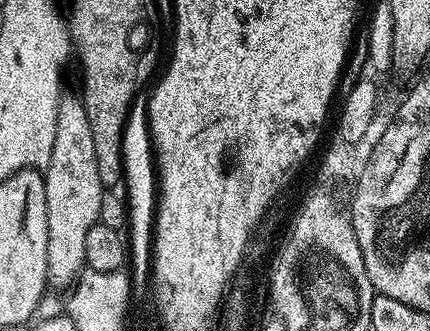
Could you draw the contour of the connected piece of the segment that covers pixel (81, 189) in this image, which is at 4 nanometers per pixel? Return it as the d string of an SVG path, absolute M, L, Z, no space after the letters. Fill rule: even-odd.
M61 95L54 150L50 152L50 162L42 175L48 219L48 284L67 289L75 285L80 273L85 271L86 234L90 226L99 221L102 194L106 187L98 178L94 134L90 134L90 120L79 95Z

